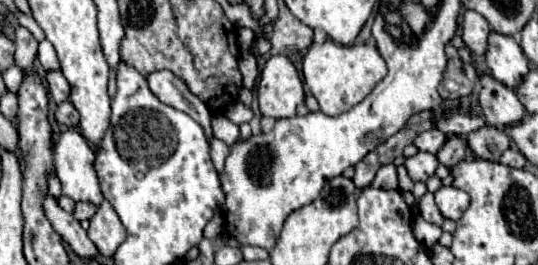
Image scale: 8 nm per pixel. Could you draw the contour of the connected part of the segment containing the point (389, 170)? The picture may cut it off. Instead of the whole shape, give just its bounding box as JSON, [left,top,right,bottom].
[372,164,398,188]

